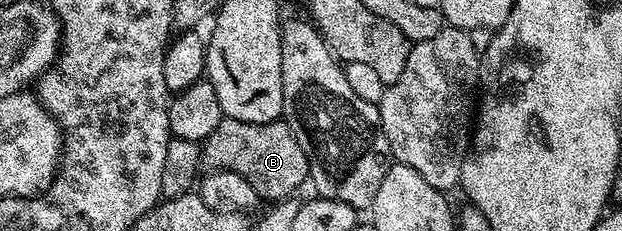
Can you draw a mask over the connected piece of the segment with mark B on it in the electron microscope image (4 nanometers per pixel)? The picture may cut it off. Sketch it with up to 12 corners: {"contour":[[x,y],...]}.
{"contour":[[224,117],[202,144],[264,200],[296,194],[309,161],[286,122]]}

